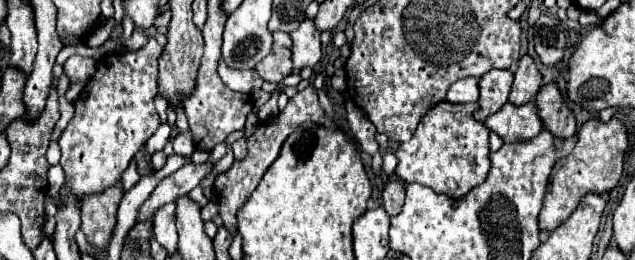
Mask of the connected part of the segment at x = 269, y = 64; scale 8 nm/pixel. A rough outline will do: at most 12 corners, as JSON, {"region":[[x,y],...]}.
{"region":[[273,32],[273,50],[255,66],[269,82],[293,72],[291,36]]}

